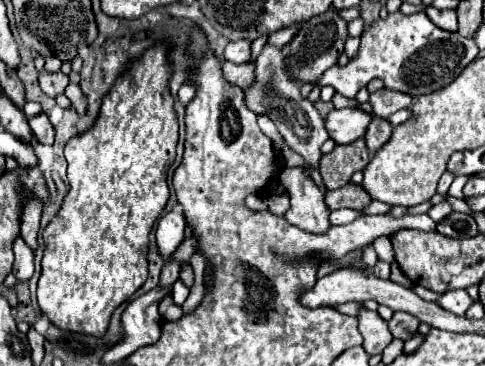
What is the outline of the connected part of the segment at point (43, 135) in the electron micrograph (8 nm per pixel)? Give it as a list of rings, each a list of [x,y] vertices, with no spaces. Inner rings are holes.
[[[40,113],[40,115],[32,117],[32,119],[28,119],[28,125],[30,125],[34,137],[36,137],[40,143],[48,143],[48,145],[54,143],[54,127],[52,127],[52,123],[48,121],[46,113]]]

